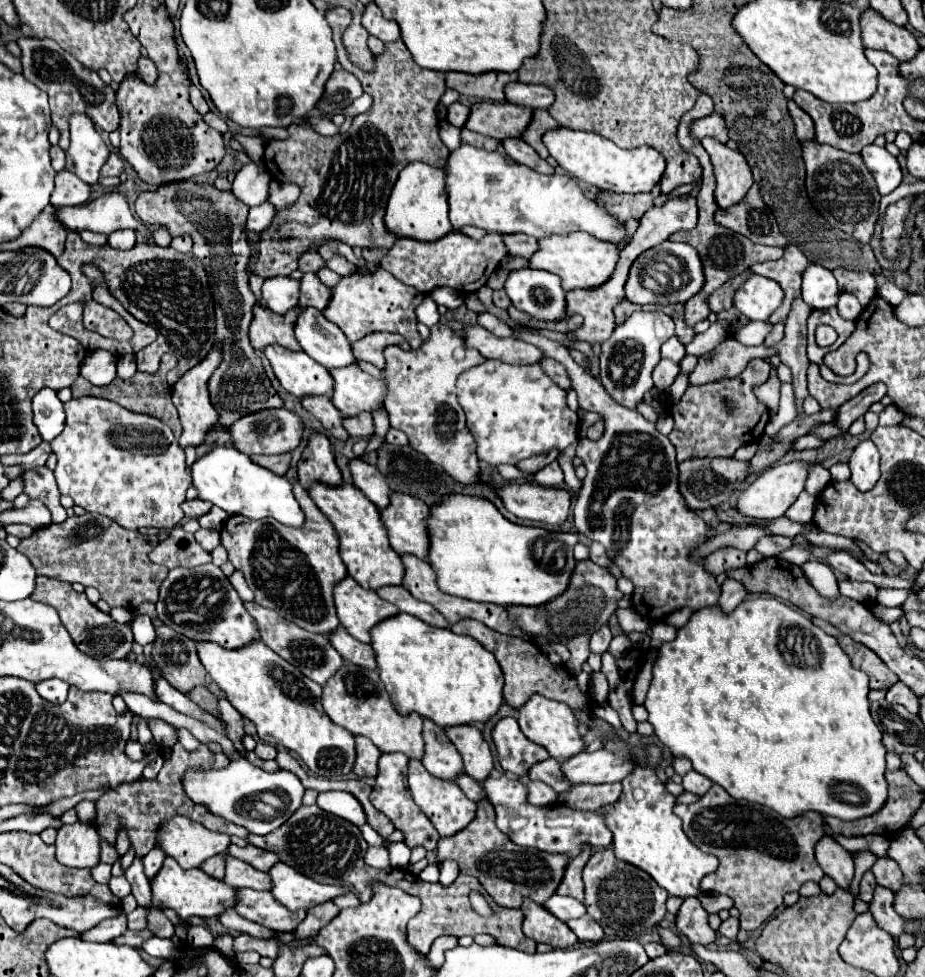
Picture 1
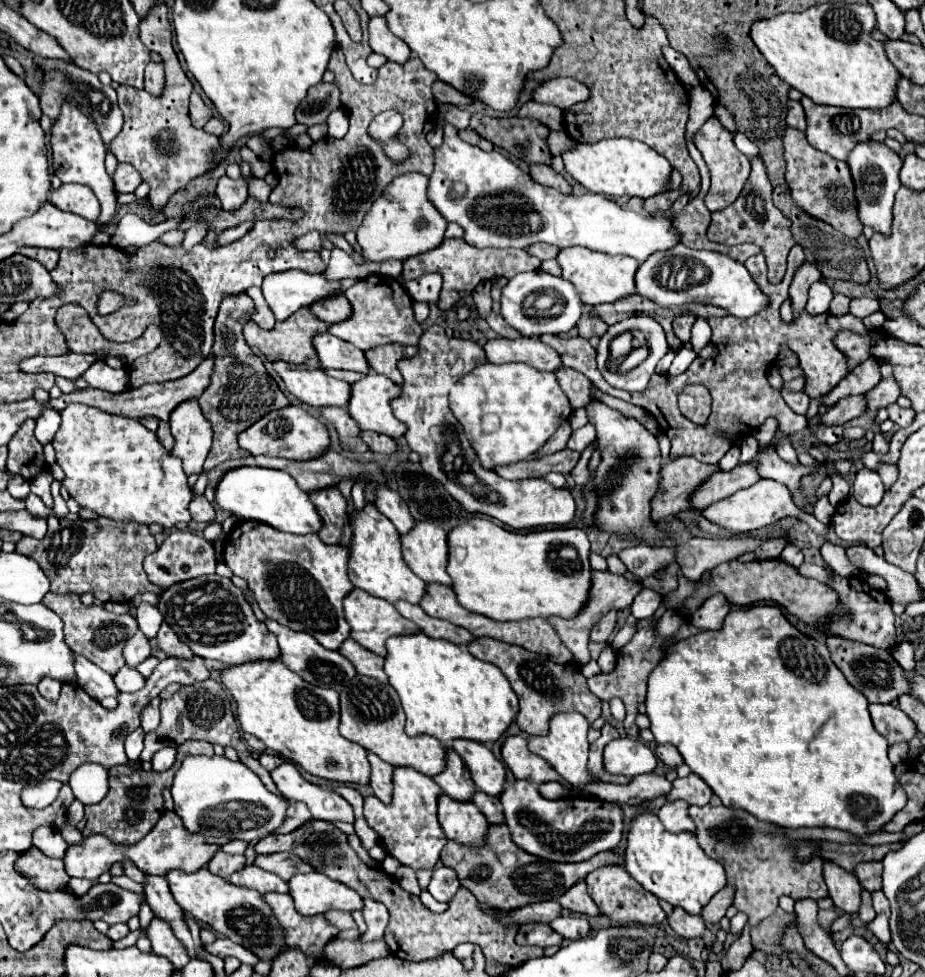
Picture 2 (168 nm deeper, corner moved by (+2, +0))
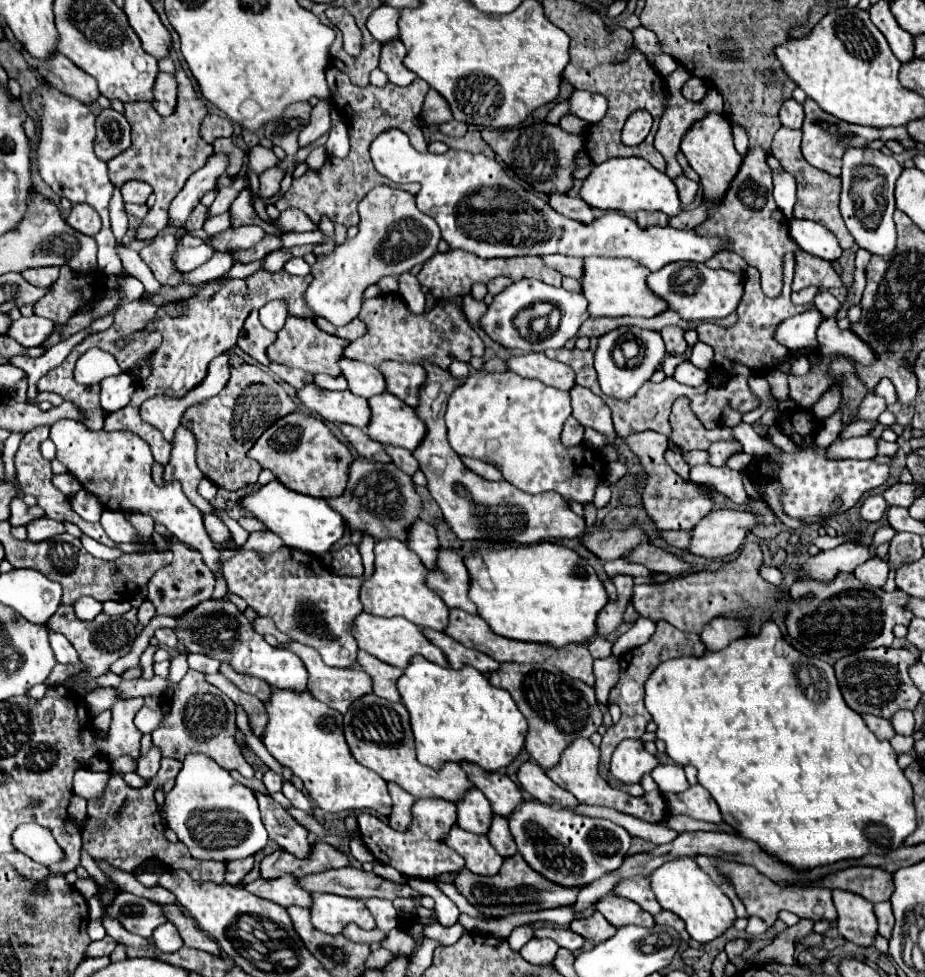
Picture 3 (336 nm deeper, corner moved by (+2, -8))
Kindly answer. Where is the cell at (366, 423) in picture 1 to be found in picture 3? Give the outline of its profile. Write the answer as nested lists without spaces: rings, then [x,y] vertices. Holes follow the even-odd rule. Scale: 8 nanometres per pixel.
[[[385,446],[387,454],[393,458],[393,462],[409,476],[413,476],[419,470],[419,462],[413,458],[413,454],[405,448],[397,448],[397,446]]]

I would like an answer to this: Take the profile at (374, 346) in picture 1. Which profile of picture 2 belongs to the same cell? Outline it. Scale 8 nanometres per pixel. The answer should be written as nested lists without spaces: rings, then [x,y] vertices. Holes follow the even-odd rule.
[[[387,344],[387,346],[379,346],[379,348],[371,348],[369,352],[365,352],[365,358],[369,362],[369,366],[377,372],[383,374],[387,378],[391,378],[395,384],[401,384],[403,378],[397,370],[397,362],[401,358],[409,358],[417,354],[417,346],[401,346],[401,344]]]

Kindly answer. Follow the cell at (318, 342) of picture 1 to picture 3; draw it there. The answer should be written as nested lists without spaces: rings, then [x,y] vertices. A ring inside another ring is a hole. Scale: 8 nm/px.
[[[343,358],[339,362],[343,376],[349,382],[349,390],[361,398],[369,398],[369,396],[377,396],[387,392],[385,388],[385,378],[381,376],[381,370],[369,364],[361,364],[349,358]]]

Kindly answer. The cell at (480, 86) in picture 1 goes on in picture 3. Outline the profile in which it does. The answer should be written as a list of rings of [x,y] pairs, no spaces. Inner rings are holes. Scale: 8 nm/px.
[[[429,90],[427,96],[425,96],[425,102],[423,102],[423,108],[421,108],[421,118],[427,122],[427,124],[443,124],[447,120],[453,120],[451,116],[451,110],[449,110],[449,104],[445,98],[439,96],[439,92],[435,90]]]

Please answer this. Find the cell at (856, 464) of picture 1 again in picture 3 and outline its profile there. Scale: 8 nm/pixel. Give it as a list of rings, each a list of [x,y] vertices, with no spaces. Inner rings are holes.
[[[881,494],[869,496],[861,506],[861,516],[867,522],[879,522],[885,516],[885,512],[887,512],[887,502]]]

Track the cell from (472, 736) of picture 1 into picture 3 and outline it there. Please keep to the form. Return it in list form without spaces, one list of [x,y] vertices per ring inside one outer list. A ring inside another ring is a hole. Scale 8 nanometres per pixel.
[[[461,764],[469,776],[469,780],[475,784],[477,790],[481,790],[487,800],[493,806],[493,812],[497,816],[509,816],[521,802],[523,802],[523,794],[519,790],[519,786],[509,780],[507,776],[501,776],[499,772],[485,772],[483,768],[475,766],[475,764]]]

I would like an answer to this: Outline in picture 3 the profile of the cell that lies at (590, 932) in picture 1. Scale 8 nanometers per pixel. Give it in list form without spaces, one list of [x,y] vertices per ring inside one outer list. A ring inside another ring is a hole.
[[[539,928],[533,932],[533,936],[535,938],[551,938],[561,948],[567,948],[571,952],[577,952],[585,944],[585,940],[581,936],[577,936],[575,932],[571,932],[569,928]]]

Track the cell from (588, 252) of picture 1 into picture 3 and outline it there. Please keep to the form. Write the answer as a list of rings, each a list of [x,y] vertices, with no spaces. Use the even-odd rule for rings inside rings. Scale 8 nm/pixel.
[[[585,258],[583,294],[589,300],[589,312],[593,318],[599,316],[639,316],[651,318],[665,312],[669,306],[665,300],[655,296],[647,286],[647,276],[651,272],[629,258]]]

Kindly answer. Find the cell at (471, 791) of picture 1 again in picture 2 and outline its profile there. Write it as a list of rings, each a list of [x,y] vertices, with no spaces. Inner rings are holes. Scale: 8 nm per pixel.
[[[477,790],[477,792],[473,794],[473,804],[475,804],[477,808],[481,808],[481,812],[487,816],[487,820],[489,820],[491,824],[503,822],[503,808],[501,808],[501,802],[499,802],[497,796],[489,796],[489,794]]]

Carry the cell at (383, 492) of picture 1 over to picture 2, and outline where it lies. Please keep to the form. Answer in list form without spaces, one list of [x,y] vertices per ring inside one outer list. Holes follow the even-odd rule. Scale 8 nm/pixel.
[[[377,484],[375,488],[375,506],[381,514],[385,514],[399,532],[409,532],[415,524],[413,516],[409,514],[407,504],[401,500],[401,496],[391,490],[387,484]]]

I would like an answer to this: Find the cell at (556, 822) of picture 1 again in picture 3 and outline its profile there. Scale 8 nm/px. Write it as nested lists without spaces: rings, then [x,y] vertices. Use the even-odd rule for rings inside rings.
[[[523,802],[509,816],[509,830],[525,862],[547,880],[565,888],[583,888],[617,870],[627,856],[631,836],[625,828],[603,820],[577,814],[541,802]]]

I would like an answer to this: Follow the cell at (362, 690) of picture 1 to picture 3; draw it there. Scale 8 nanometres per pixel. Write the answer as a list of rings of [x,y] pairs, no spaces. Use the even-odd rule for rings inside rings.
[[[367,694],[355,700],[345,714],[345,738],[359,764],[377,772],[383,780],[405,788],[415,798],[441,798],[449,802],[461,802],[465,792],[473,788],[471,780],[459,764],[445,764],[437,772],[417,760],[413,748],[413,732],[409,726],[409,712],[403,704],[383,700],[375,694]]]

